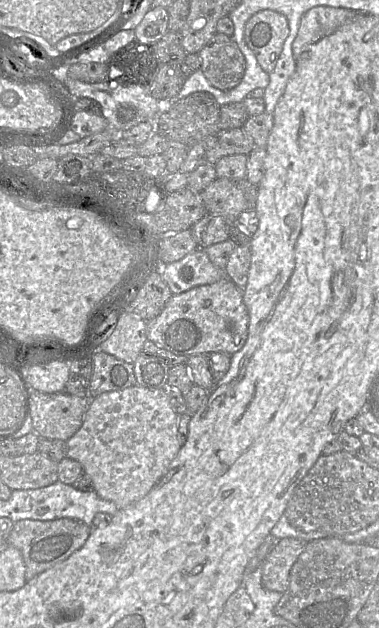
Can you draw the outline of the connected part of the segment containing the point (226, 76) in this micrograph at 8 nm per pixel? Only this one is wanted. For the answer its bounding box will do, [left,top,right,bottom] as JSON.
[199,33,245,91]

